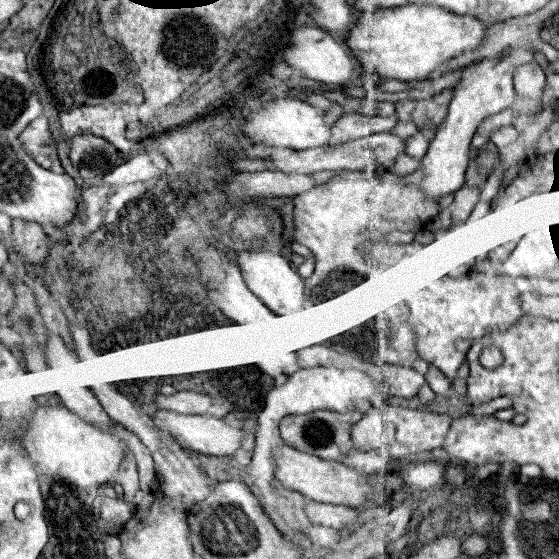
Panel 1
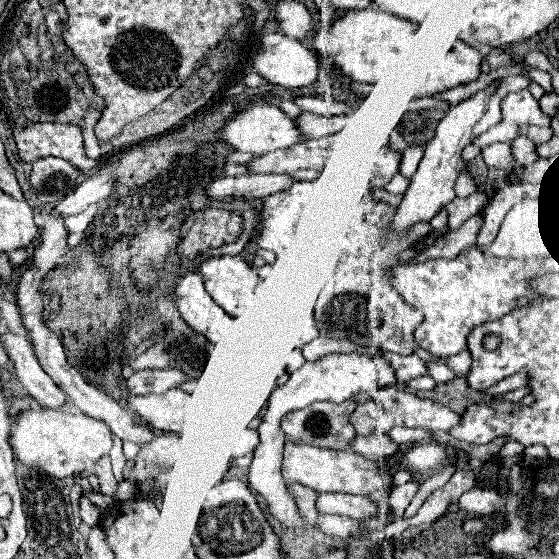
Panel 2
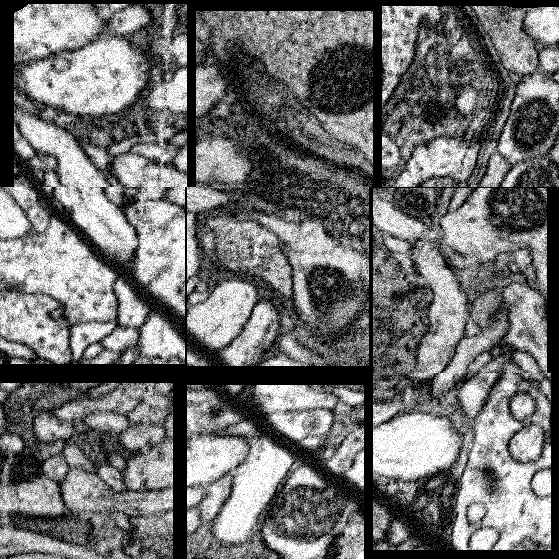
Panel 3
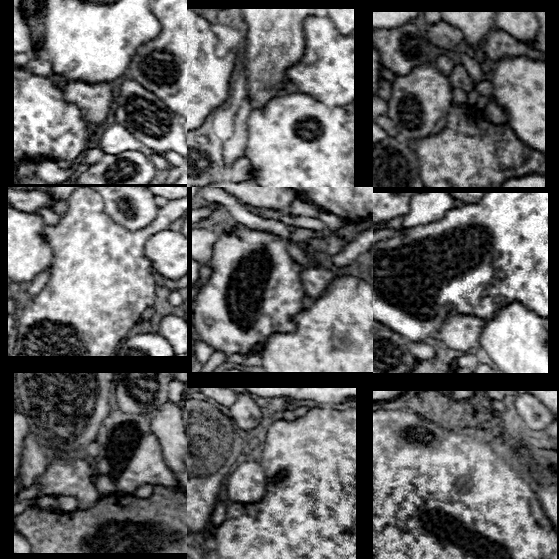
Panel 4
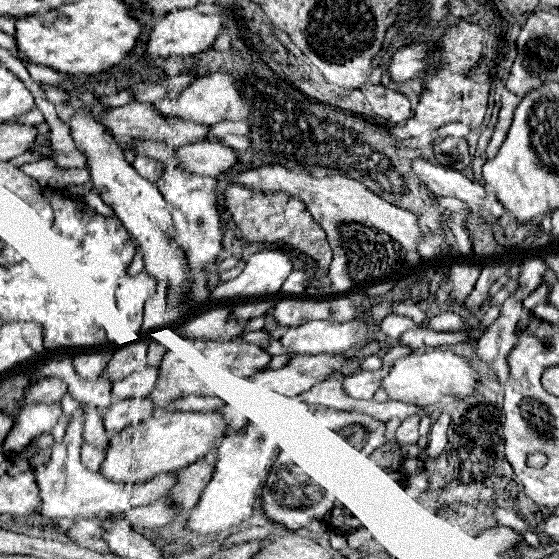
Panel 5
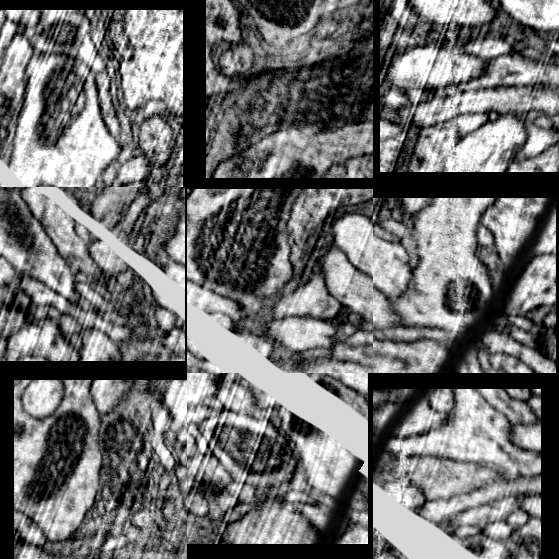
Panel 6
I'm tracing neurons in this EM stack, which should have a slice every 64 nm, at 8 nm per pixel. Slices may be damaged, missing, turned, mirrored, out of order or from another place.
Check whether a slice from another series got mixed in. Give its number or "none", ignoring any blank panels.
4

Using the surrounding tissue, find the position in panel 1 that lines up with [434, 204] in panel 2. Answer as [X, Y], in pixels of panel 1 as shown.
[441, 189]

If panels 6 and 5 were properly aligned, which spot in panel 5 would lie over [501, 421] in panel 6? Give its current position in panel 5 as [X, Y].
[32, 478]

